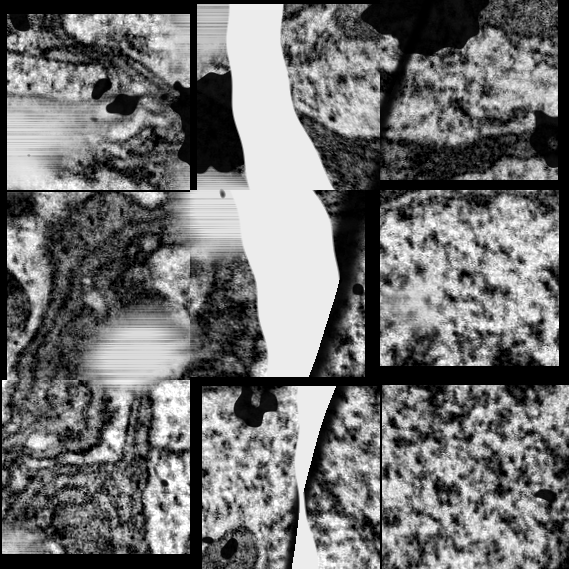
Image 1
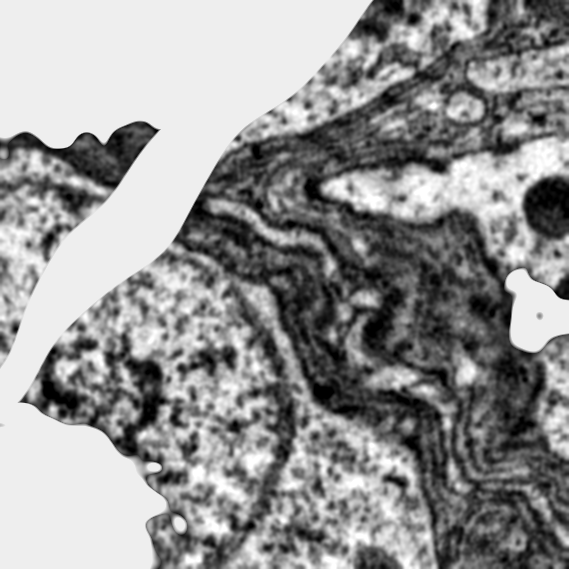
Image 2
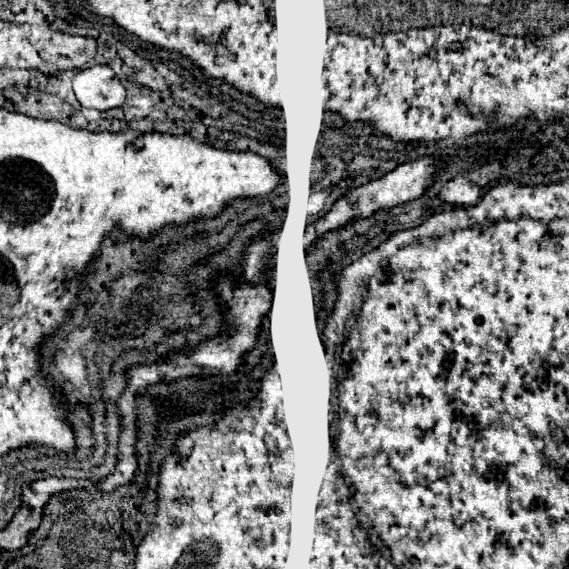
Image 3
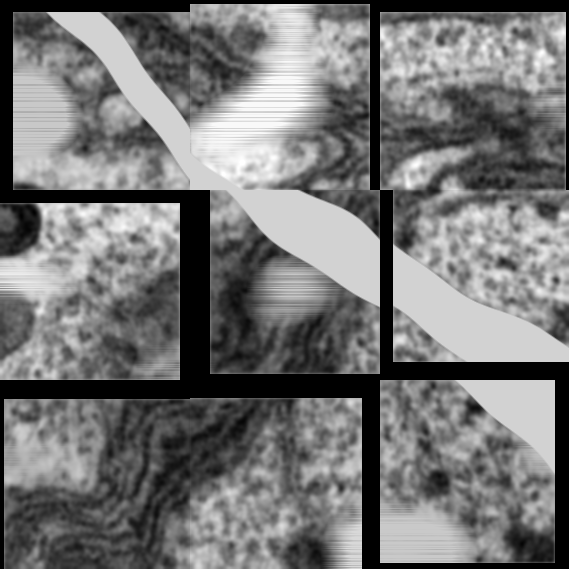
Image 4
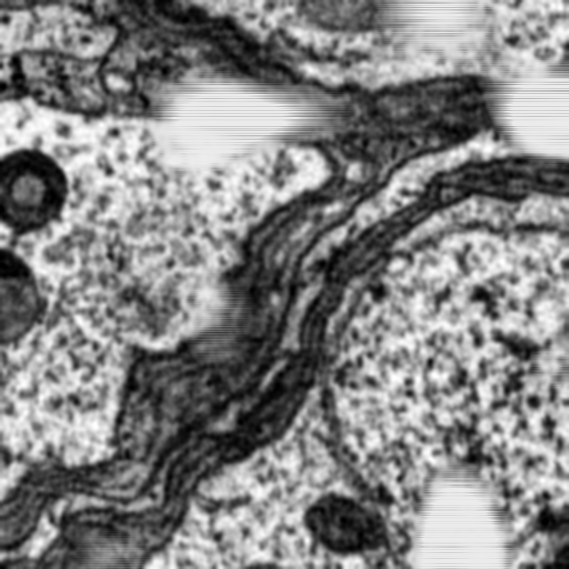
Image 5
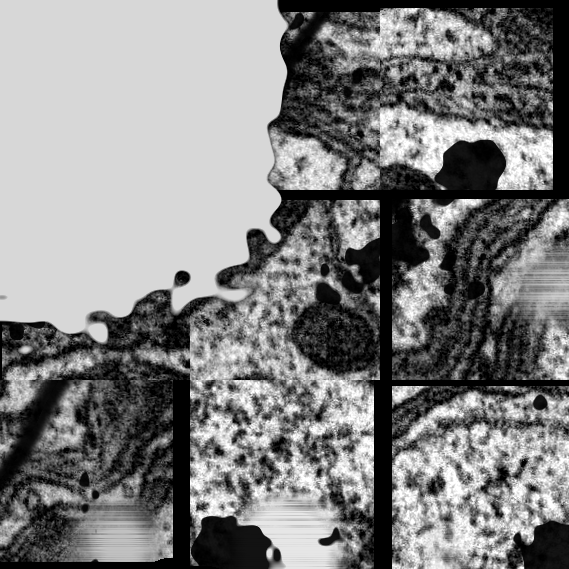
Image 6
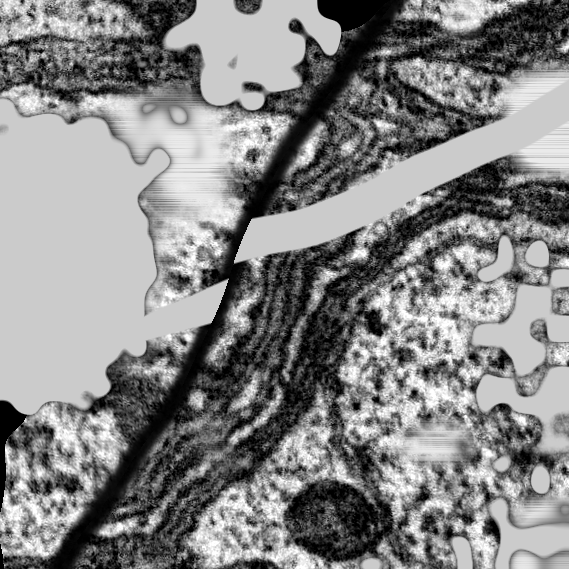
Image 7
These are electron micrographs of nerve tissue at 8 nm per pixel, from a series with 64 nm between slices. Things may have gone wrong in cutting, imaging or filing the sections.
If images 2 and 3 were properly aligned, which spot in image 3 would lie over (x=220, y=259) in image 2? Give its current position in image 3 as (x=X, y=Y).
(x=377, y=239)

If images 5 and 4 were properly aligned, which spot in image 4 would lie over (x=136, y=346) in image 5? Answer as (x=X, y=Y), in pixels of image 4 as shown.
(x=119, y=367)

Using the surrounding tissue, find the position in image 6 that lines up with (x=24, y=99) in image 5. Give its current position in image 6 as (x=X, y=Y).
(x=396, y=112)

